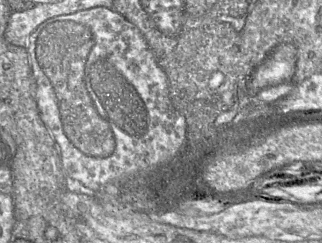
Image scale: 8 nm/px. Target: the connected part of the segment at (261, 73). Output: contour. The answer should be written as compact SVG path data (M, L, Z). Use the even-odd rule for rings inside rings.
M285 44L284 47L269 55L253 72L248 88L257 94L262 89L276 86L283 82L290 82L296 62L296 49L292 44Z

